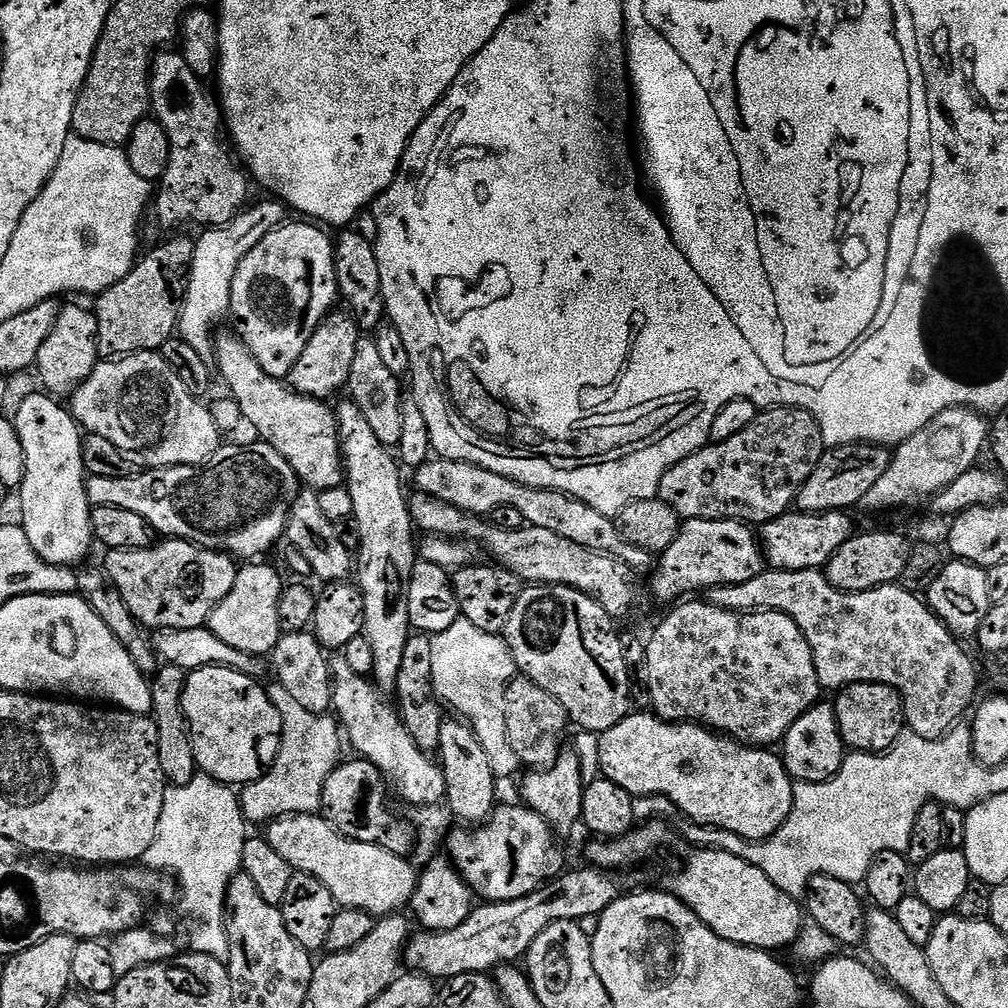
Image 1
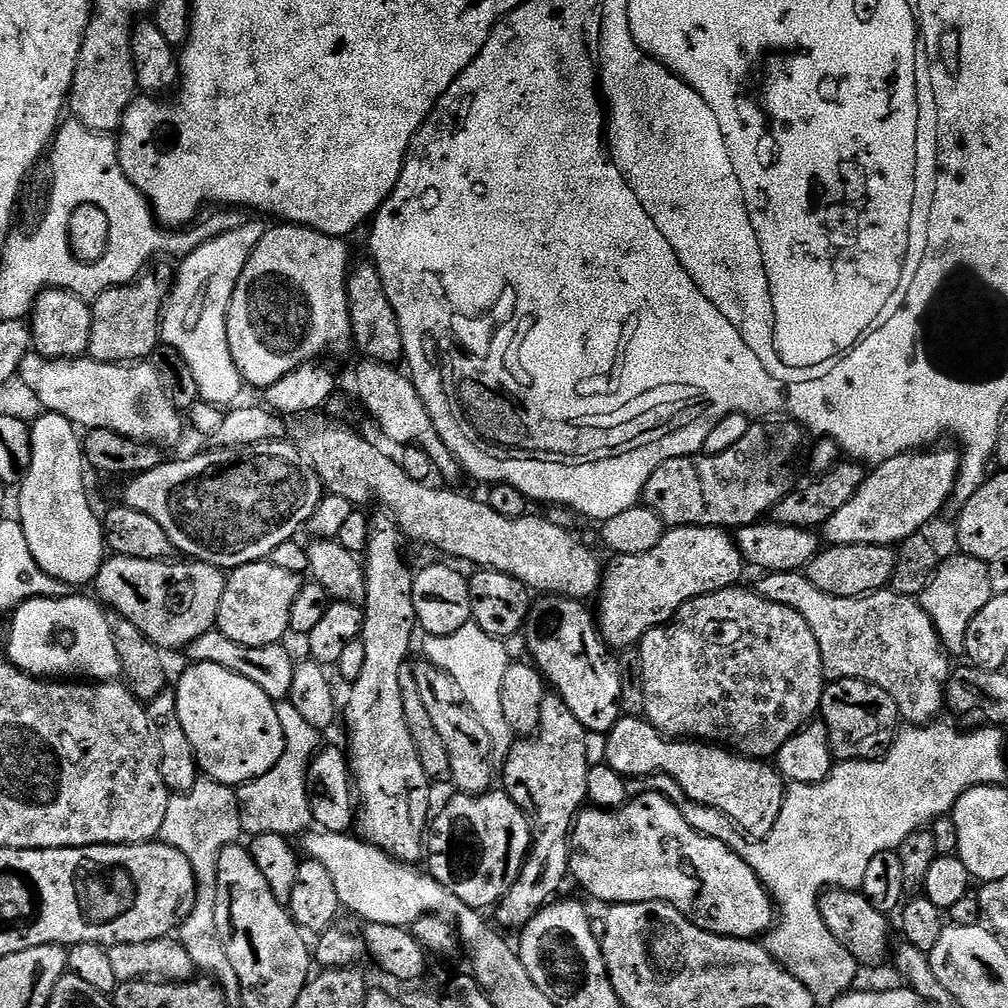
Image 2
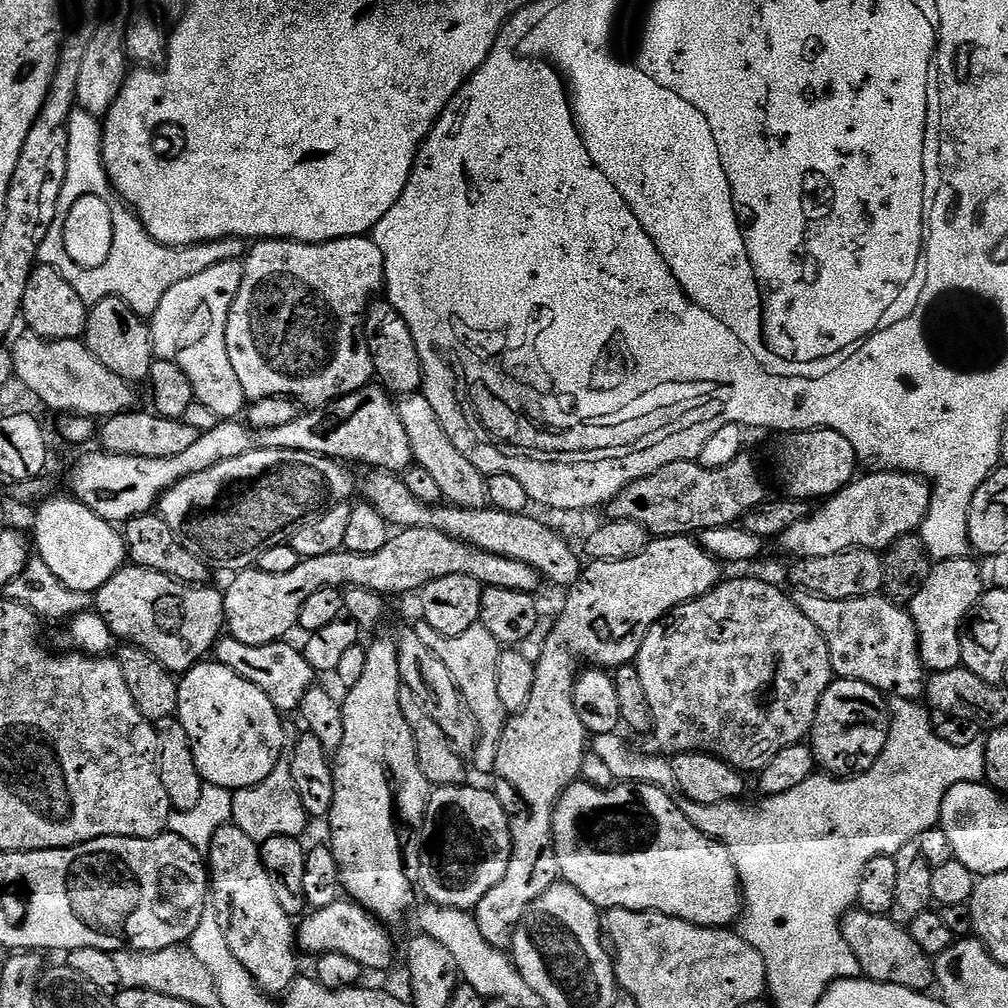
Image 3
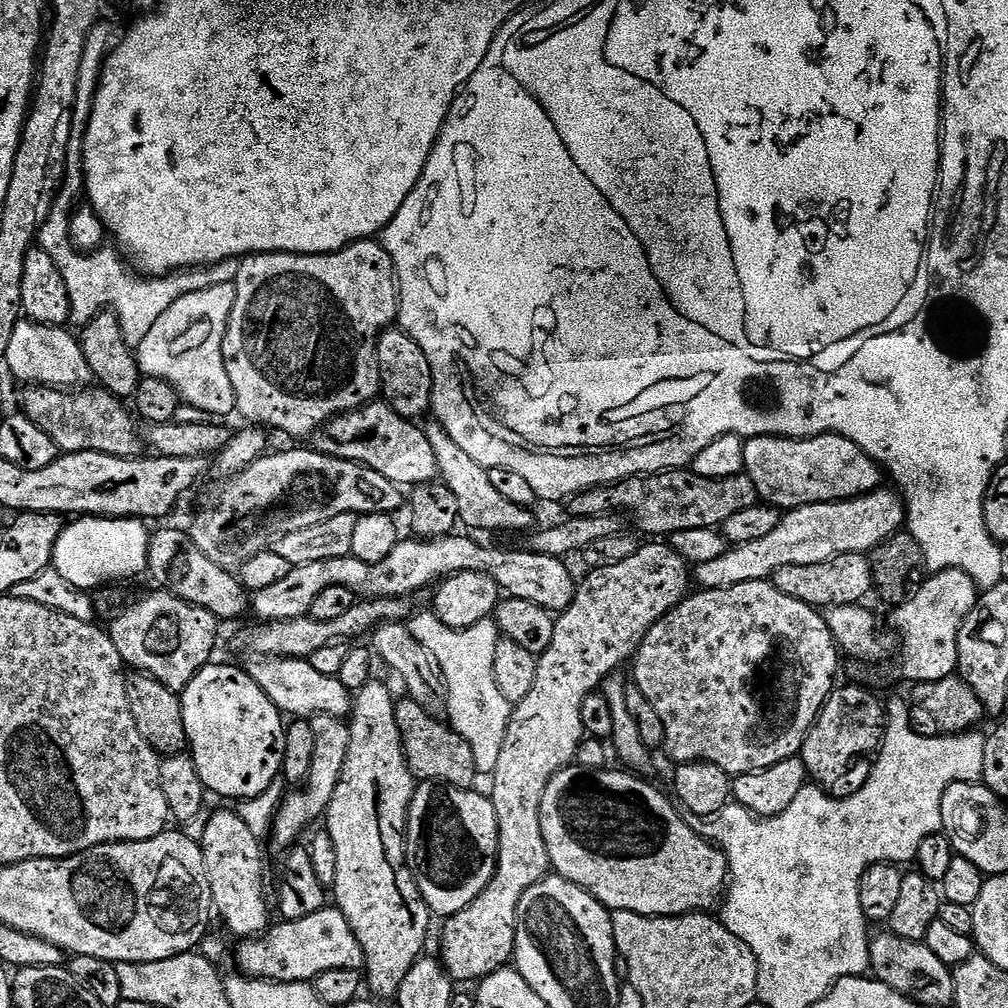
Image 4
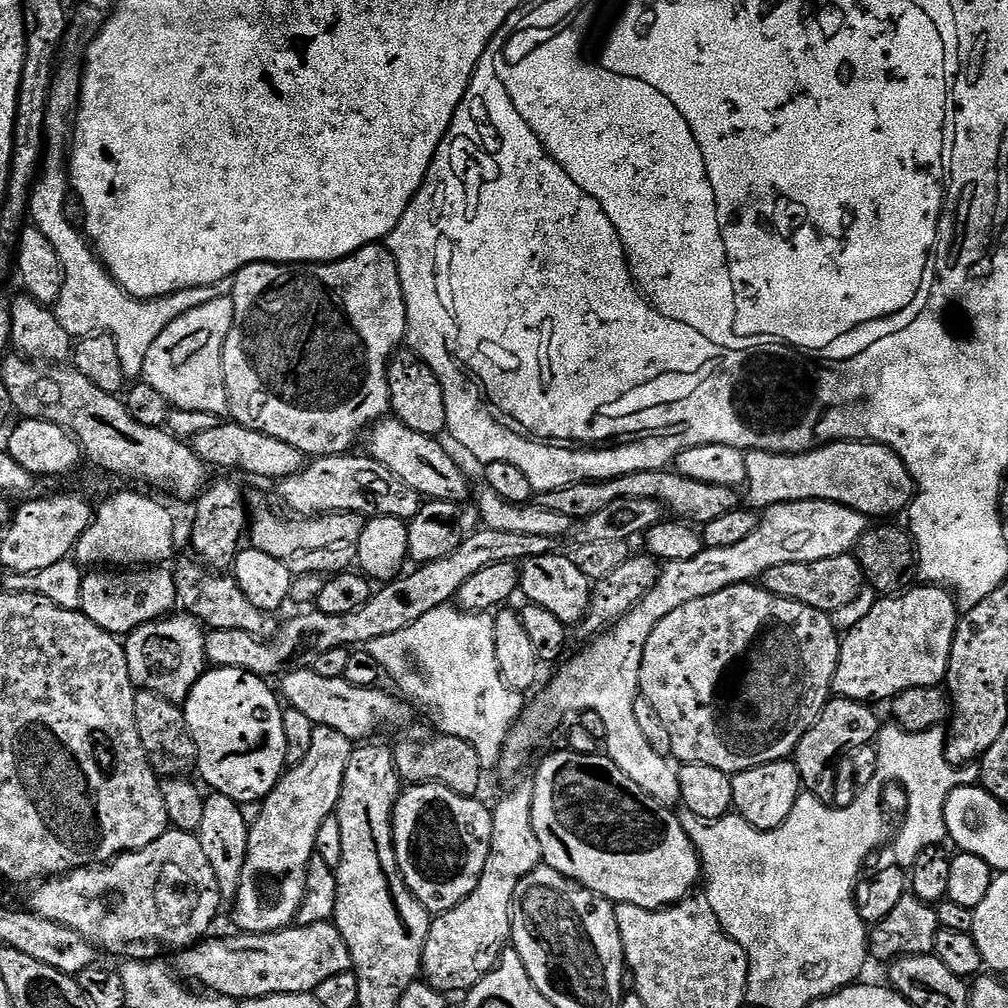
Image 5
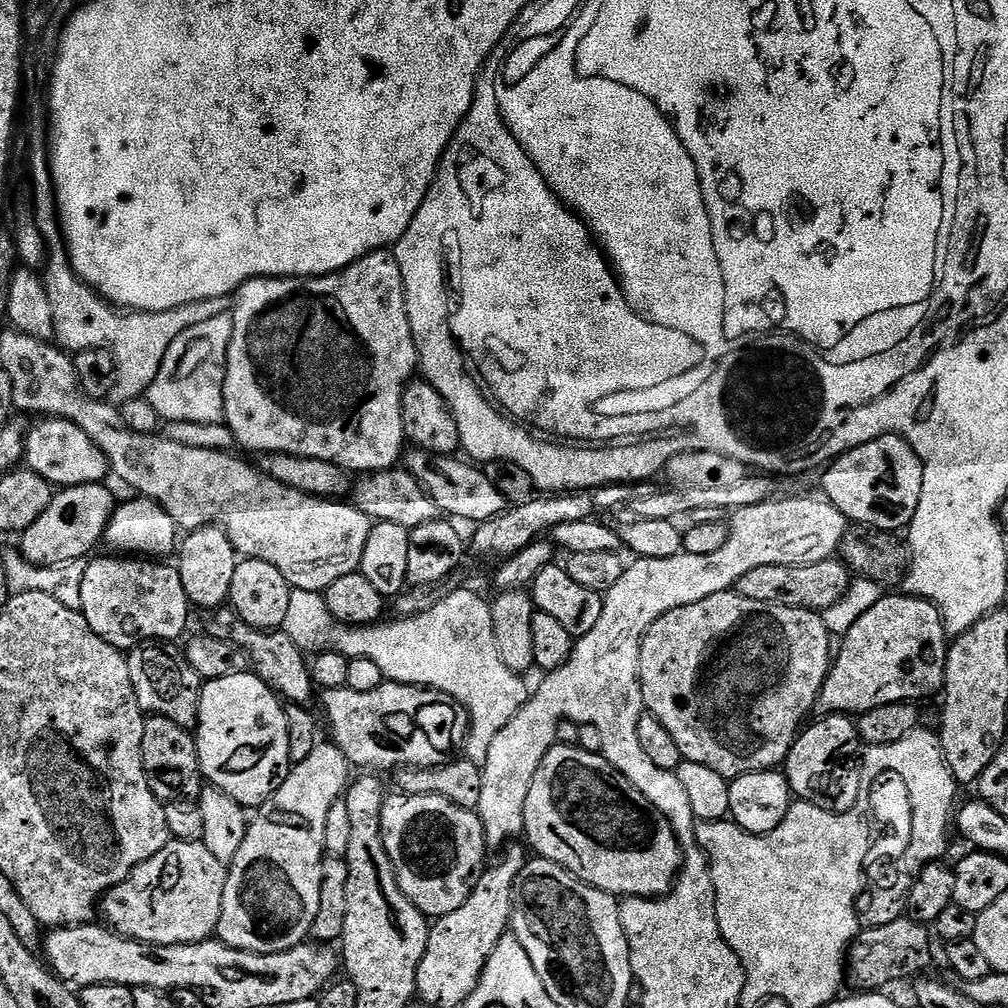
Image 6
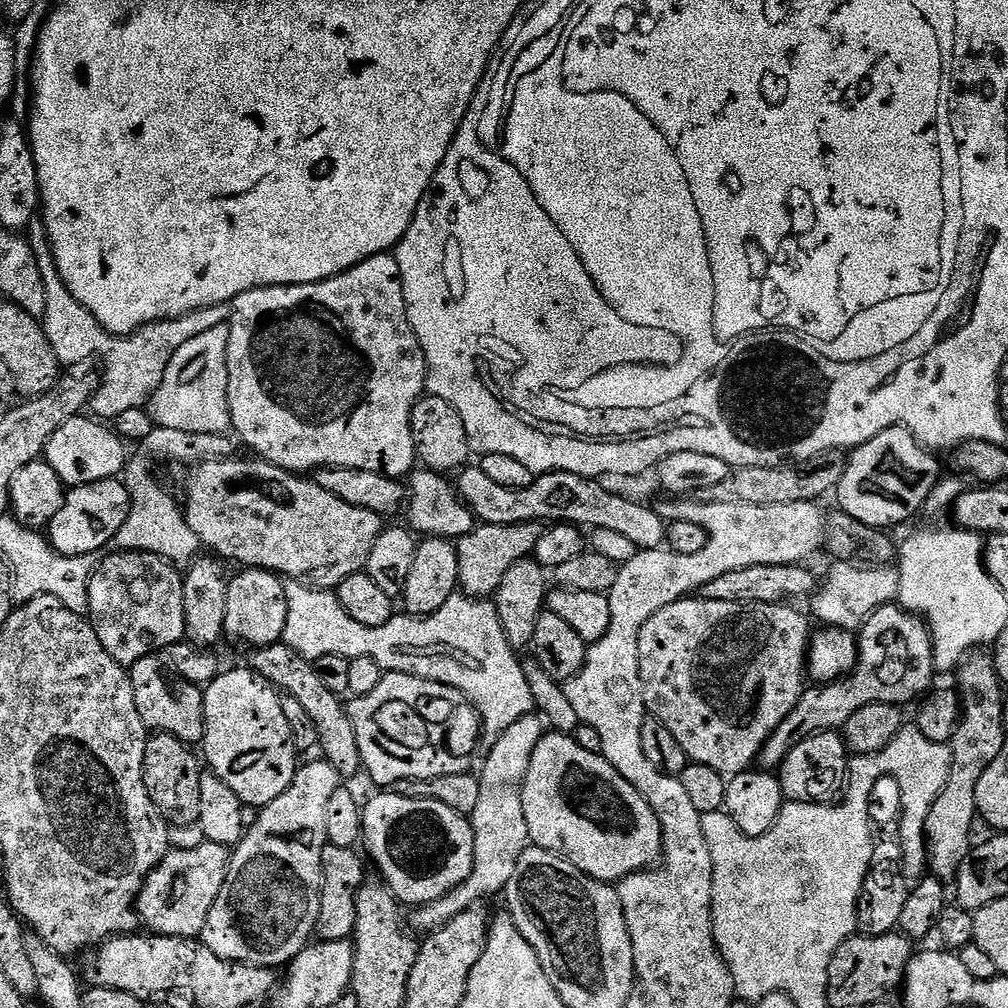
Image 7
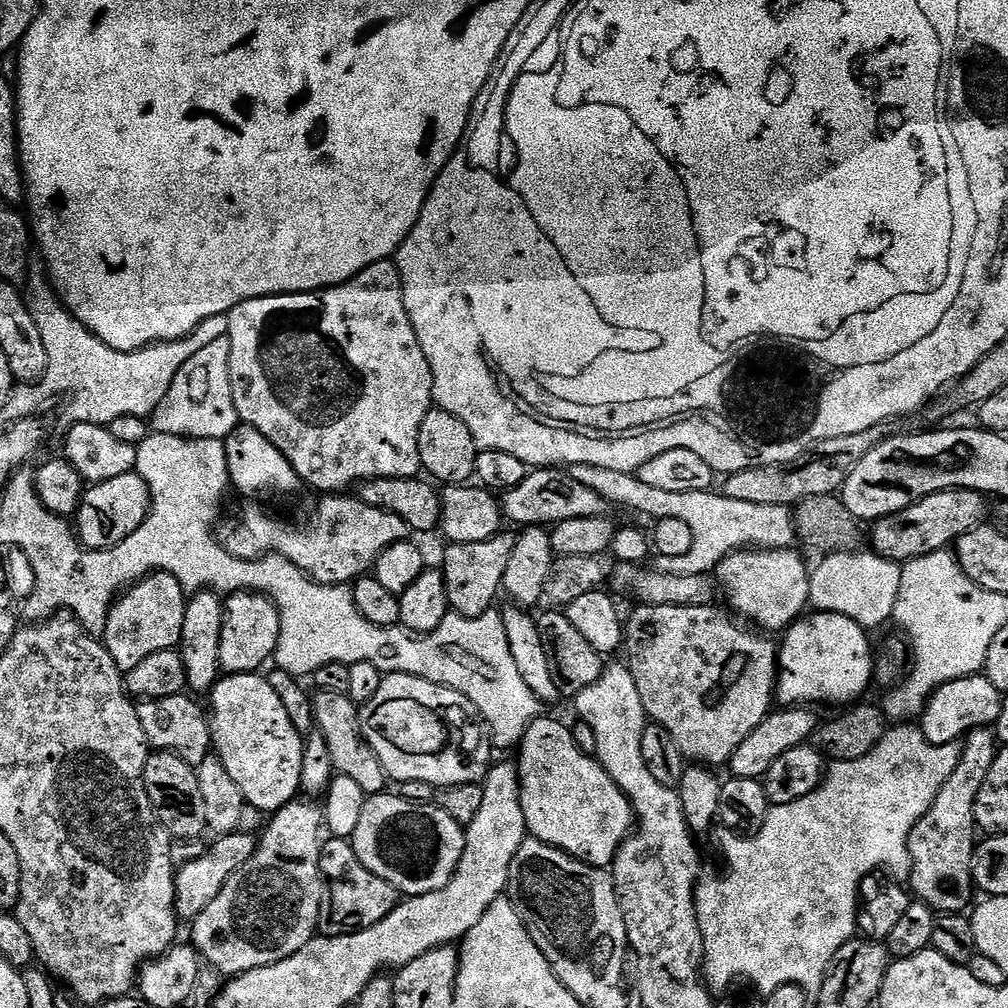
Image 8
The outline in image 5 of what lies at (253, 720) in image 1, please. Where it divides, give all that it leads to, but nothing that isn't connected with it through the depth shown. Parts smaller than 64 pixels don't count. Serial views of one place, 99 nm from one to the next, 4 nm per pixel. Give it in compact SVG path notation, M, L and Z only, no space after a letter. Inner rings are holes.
M212 668L205 671L204 675L198 678L198 682L190 690L188 699L182 705L184 717L186 718L186 726L190 726L190 734L196 743L196 768L198 769L198 773L200 772L201 778L209 784L209 789L212 792L221 792L223 796L230 798L233 802L241 806L263 802L275 790L277 782L286 771L286 733L282 730L284 708L274 688L274 693L272 693L272 688L268 683L269 681L265 677L255 676L246 670L238 670L237 668Z

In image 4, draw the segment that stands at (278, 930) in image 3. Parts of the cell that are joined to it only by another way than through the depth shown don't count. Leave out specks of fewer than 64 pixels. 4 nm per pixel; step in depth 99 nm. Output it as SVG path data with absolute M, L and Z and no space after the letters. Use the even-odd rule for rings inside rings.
M234 810L211 813L206 822L206 830L199 838L200 849L204 852L206 874L210 878L212 902L217 917L224 919L224 924L239 938L255 938L268 931L268 896L264 893L264 852L260 849L261 837L255 836L242 822L242 818Z

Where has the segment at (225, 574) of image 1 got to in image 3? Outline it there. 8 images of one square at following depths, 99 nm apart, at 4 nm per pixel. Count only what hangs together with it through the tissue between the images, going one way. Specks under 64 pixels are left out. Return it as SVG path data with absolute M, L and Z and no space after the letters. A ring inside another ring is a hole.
M125 566L110 578L94 594L94 611L97 616L110 626L113 637L117 641L133 644L135 648L146 650L166 666L166 670L173 674L183 674L201 663L204 656L213 651L216 641L221 639L225 631L224 622L224 594L218 587L213 586L193 586L182 584L178 580L171 580L166 574L155 572L149 568L138 568L135 566Z

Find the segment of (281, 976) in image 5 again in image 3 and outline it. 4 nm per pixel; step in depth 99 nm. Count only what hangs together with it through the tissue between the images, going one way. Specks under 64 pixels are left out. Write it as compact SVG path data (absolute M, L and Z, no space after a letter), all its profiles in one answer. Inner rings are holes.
M342 898L325 908L309 911L299 921L298 948L301 953L312 952L313 957L325 956L331 952L342 954L346 958L354 958L354 962L358 962L358 966L369 973L384 972L396 956L396 948L392 945L392 936L388 932L391 931L361 904L351 898Z

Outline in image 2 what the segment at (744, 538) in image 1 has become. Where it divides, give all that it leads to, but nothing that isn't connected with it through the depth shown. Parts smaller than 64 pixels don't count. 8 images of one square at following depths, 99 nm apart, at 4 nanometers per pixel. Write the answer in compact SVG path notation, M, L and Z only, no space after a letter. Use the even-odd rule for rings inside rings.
M698 526L668 528L662 542L658 542L654 550L646 550L646 554L616 556L613 561L609 568L607 565L603 569L602 583L598 593L600 636L613 650L635 649L649 630L657 628L659 624L668 623L683 604L699 596L714 594L718 590L726 590L739 585L740 575L746 572L746 565L736 541L725 529L699 528Z

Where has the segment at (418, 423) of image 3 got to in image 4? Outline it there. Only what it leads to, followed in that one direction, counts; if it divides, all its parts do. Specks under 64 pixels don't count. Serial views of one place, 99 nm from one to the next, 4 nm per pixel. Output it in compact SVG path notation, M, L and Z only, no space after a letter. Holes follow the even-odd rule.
M429 424L426 431L430 446L434 448L434 458L438 458L439 479L450 490L450 494L454 494L454 499L458 502L460 524L463 527L477 528L480 532L525 531L524 533L537 527L536 520L532 517L532 508L514 506L514 502L502 498L494 482L490 482L489 469L474 462L474 458L470 458L470 454L466 454L466 450L462 450L462 446L458 446L458 442L454 442L454 438L450 438L450 434L446 434L446 430L440 424Z

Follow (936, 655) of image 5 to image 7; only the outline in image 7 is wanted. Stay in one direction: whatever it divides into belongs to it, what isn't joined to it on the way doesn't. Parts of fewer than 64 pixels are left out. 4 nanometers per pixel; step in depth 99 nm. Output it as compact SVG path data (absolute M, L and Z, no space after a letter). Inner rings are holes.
M895 603L887 604L885 608L880 608L875 614L864 623L864 627L858 632L858 647L860 657L856 659L856 669L849 672L842 680L834 680L831 684L823 687L812 686L800 697L798 706L791 714L783 720L774 730L774 734L766 743L764 749L760 751L758 764L764 770L776 770L786 754L798 746L798 742L806 742L816 732L831 732L843 729L846 722L850 722L850 717L862 710L862 706L870 706L874 702L886 702L897 706L905 706L911 700L919 701L933 687L932 679L938 676L934 650L932 649L932 634L928 630L927 624L920 617L912 612L906 612Z

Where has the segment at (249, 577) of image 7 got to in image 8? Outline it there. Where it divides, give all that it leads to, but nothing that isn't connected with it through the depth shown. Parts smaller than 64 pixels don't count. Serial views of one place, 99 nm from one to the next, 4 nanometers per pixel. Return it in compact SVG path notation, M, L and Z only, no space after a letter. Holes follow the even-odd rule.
M233 592L224 600L222 642L218 646L220 667L233 676L256 674L276 655L280 641L280 615L276 603L261 592Z

